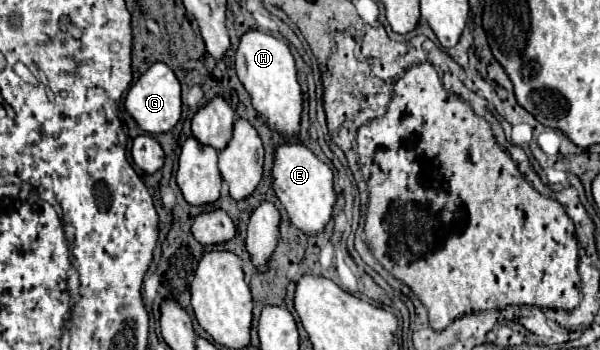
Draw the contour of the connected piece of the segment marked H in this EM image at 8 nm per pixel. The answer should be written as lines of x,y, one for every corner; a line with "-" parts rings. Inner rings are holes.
246,31
240,37
234,61
236,73
246,91
252,95
252,105
262,115
262,119
278,133
284,133
288,137
298,135
302,115
302,91
296,79
296,65
288,45
262,31

